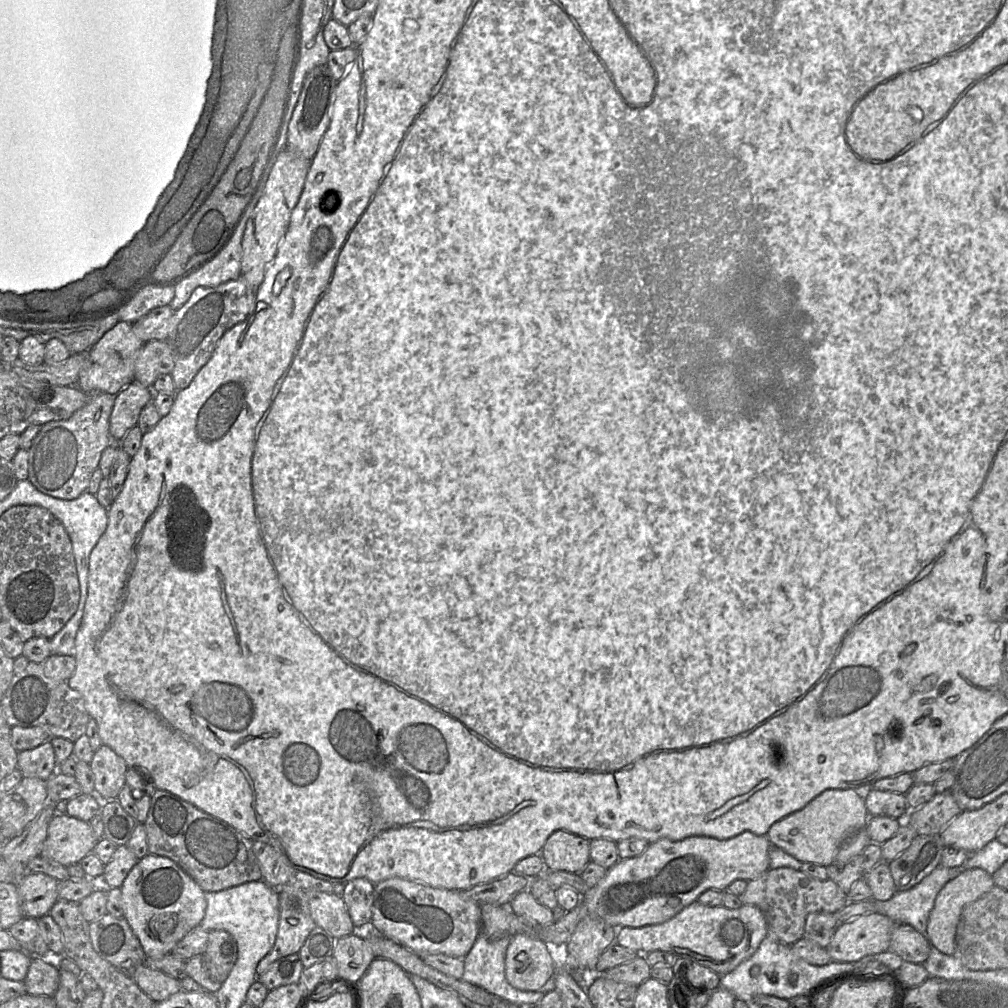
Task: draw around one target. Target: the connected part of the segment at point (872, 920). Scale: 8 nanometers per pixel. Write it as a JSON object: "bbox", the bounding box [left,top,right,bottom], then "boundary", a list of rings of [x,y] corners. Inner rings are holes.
{"bbox":[826,912,895,963],"boundary":[[[878,912],[858,916],[839,924],[826,949],[832,961],[855,963],[868,955],[889,950],[895,925],[892,919]]]}

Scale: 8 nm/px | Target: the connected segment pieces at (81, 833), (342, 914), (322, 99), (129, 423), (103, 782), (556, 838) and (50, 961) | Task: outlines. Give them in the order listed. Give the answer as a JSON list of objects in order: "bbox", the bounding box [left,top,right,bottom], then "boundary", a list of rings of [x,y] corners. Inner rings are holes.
[{"bbox":[40,814,97,867],"boundary":[[[54,814],[40,855],[68,867],[93,852],[97,842],[88,822],[67,814]]]},{"bbox":[307,890,360,939],"boundary":[[[307,890],[311,916],[316,926],[321,927],[336,939],[360,932],[347,911],[344,900],[334,894]]]},{"bbox":[287,64,338,161],"boundary":[[[327,64],[311,70],[303,83],[303,87],[289,123],[287,148],[311,161],[328,129],[331,121],[332,105],[338,81],[333,77]]]},{"bbox":[109,381,153,442],"boundary":[[[136,381],[116,395],[109,420],[109,431],[114,442],[120,442],[137,425],[141,411],[152,402],[153,397],[152,388]]]},{"bbox":[89,744,128,800],"boundary":[[[102,744],[89,763],[94,775],[94,794],[101,800],[115,800],[125,785],[128,768],[124,759]]]},{"bbox":[540,830,590,873],"boundary":[[[557,830],[548,837],[540,855],[545,862],[545,871],[580,873],[590,861],[590,841]]]},{"bbox":[23,955,59,997],"boundary":[[[51,955],[32,958],[23,983],[27,994],[53,997],[59,986],[57,960]]]}]

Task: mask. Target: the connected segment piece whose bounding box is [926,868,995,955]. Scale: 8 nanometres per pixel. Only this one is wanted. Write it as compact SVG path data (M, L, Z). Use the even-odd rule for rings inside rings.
M981 868L964 869L955 878L948 881L939 891L927 924L927 939L941 953L954 955L956 929L961 912L966 905L977 900L995 886L993 877Z

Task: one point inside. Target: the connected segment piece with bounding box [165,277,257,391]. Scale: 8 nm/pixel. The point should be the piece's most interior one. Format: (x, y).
(195, 329)

